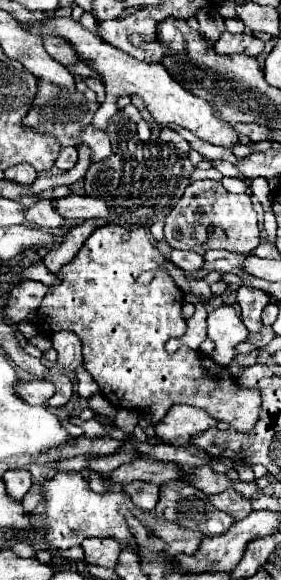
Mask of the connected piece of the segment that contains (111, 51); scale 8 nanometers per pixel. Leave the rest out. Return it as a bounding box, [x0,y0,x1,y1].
[40,17,240,149]

